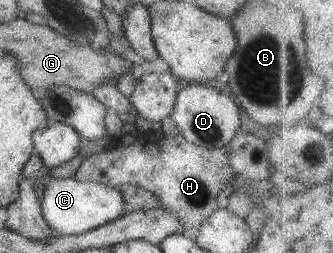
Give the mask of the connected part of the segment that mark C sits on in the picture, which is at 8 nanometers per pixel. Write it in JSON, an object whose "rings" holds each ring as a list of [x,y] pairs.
{"rings":[[[52,178],[45,188],[41,200],[41,209],[46,222],[58,235],[79,235],[112,222],[125,214],[125,200],[115,187],[92,181],[78,182],[73,178]]]}

